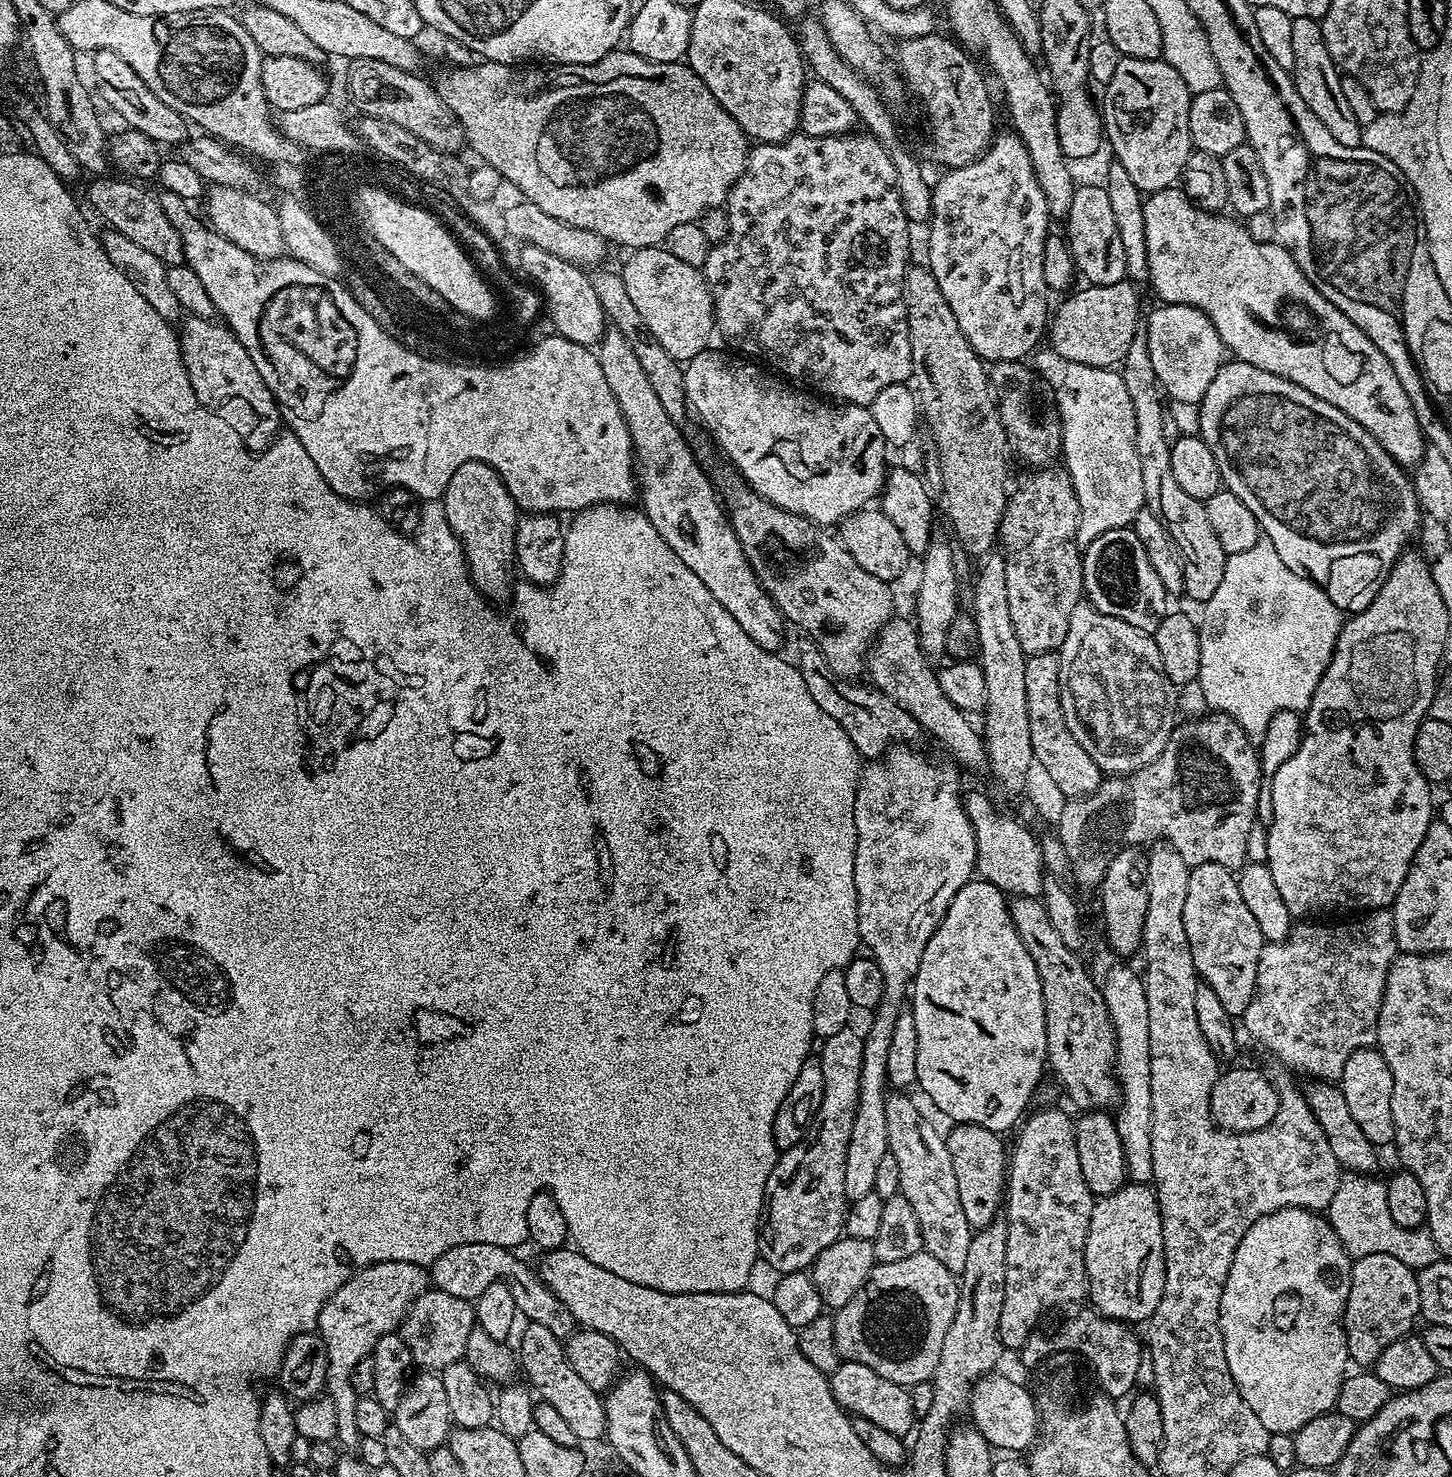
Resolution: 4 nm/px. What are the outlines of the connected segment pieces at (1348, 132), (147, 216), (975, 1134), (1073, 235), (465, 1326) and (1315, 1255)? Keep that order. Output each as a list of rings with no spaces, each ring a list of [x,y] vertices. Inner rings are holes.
[[[1292,17],[1294,66],[1290,75],[1296,83],[1302,102],[1306,102],[1318,122],[1322,122],[1322,126],[1330,130],[1330,138],[1334,138],[1334,142],[1342,142],[1342,146],[1358,148],[1364,139],[1364,129],[1360,127],[1358,118],[1354,118],[1350,105],[1346,103],[1346,94],[1342,94],[1342,73],[1330,58],[1330,50],[1326,50],[1326,38],[1320,26],[1321,21],[1314,18]]]
[[[98,176],[87,190],[89,204],[108,222],[111,229],[124,234],[129,240],[158,257],[167,267],[176,267],[185,261],[180,232],[166,218],[165,210],[159,199],[146,192],[135,181],[113,176]]]
[[[956,1124],[946,1133],[948,1149],[950,1150],[950,1162],[954,1162],[954,1179],[958,1182],[958,1193],[962,1202],[963,1213],[974,1230],[990,1226],[992,1219],[1001,1211],[1006,1194],[1006,1173],[1008,1170],[1009,1153],[997,1133],[986,1130],[982,1126],[973,1124]]]
[[[1080,184],[1070,198],[1070,208],[1066,217],[1068,232],[1068,254],[1077,273],[1085,276],[1089,285],[1101,284],[1110,286],[1114,282],[1127,277],[1125,251],[1122,250],[1121,235],[1118,234],[1117,223],[1114,222],[1113,208],[1104,186],[1096,184]]]
[[[432,1286],[408,1307],[398,1331],[406,1346],[410,1346],[413,1361],[421,1369],[439,1374],[446,1366],[463,1360],[466,1341],[470,1338],[470,1330],[475,1327],[477,1322],[473,1301],[454,1298],[454,1294],[446,1294]]]
[[[1283,1208],[1274,1214],[1266,1214],[1246,1230],[1242,1242],[1238,1242],[1238,1250],[1234,1250],[1234,1262],[1230,1262],[1230,1274],[1226,1274],[1226,1286],[1222,1286],[1222,1302],[1220,1303],[1220,1329],[1222,1342],[1226,1346],[1226,1366],[1230,1366],[1230,1374],[1234,1374],[1234,1382],[1238,1386],[1238,1394],[1254,1410],[1254,1414],[1266,1426],[1269,1434],[1287,1432],[1294,1434],[1310,1418],[1318,1418],[1324,1412],[1333,1411],[1336,1407],[1338,1390],[1350,1368],[1346,1334],[1344,1333],[1344,1307],[1350,1294],[1350,1278],[1352,1277],[1353,1257],[1348,1255],[1338,1234],[1319,1211],[1310,1208]]]

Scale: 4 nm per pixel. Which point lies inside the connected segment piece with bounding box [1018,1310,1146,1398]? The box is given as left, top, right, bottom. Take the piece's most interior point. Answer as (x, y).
(1110, 1347)

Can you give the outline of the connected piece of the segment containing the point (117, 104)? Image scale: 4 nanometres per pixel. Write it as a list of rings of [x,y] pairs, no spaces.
[[[100,48],[91,53],[90,60],[92,76],[96,79],[96,88],[100,91],[101,98],[125,120],[123,123],[127,127],[146,134],[146,138],[161,146],[179,146],[189,139],[189,121],[178,114],[178,110],[166,106],[166,102],[162,102],[162,98],[158,98],[158,94],[154,94],[154,90],[150,90],[150,86],[146,86],[146,82],[142,82],[142,78],[138,78],[134,70],[130,70],[130,65],[119,54],[114,54],[114,50]]]

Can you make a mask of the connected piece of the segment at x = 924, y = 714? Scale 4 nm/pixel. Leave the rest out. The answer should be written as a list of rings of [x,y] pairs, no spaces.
[[[893,618],[884,625],[879,636],[872,641],[866,661],[866,672],[877,692],[886,694],[910,718],[914,718],[925,733],[928,732],[945,748],[947,755],[961,769],[981,768],[988,762],[988,755],[984,749],[983,735],[971,724],[969,717],[961,712],[954,702],[942,694],[939,675],[928,666],[929,657],[924,655],[920,645],[920,635],[916,632],[916,625],[911,619],[899,620]]]

